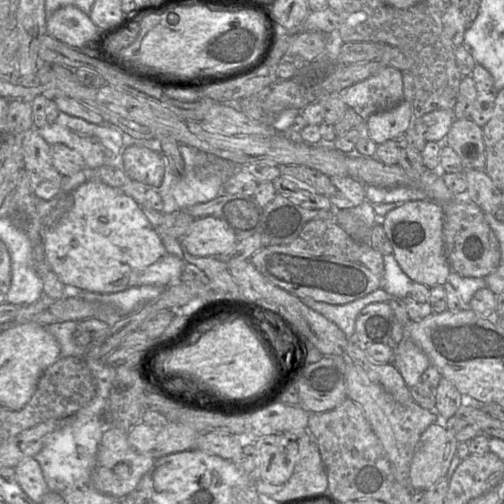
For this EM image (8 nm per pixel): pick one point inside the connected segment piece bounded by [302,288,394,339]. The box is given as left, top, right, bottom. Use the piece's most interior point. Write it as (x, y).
(344, 316)

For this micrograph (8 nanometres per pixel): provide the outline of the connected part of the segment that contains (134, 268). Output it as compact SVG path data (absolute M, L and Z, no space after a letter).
M88 179L61 198L43 218L43 247L51 270L66 285L108 294L139 286L168 287L180 281L183 262L165 249L139 204L122 191Z

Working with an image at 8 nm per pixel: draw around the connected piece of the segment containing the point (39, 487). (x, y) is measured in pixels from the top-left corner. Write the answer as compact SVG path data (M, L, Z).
M34 457L23 459L14 470L22 490L34 502L41 503L49 488L36 459Z

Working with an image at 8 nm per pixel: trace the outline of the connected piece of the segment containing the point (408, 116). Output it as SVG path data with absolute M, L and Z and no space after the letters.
M404 99L394 109L374 113L365 121L371 139L379 145L405 133L413 119L411 103Z

